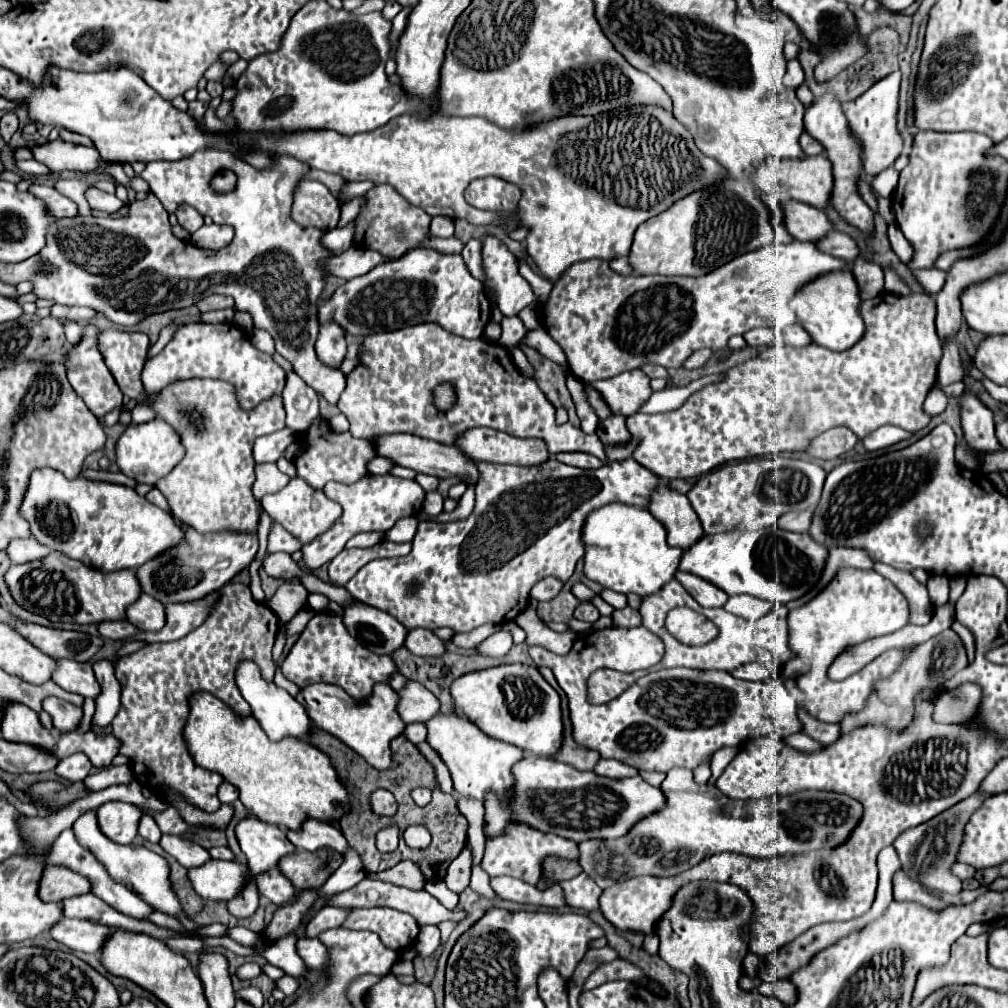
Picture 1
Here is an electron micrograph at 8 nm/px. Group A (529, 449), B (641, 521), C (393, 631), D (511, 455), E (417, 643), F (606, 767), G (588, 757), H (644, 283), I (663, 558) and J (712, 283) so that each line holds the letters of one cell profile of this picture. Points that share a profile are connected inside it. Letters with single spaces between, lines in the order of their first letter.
A D
B I
C
E
F
G
H J

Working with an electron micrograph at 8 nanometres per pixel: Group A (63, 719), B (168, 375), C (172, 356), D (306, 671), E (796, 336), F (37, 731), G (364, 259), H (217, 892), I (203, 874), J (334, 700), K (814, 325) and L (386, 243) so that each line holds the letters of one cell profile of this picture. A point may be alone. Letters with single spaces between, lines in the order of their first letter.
A
B C
D
E
F
G
H I
J
K
L

